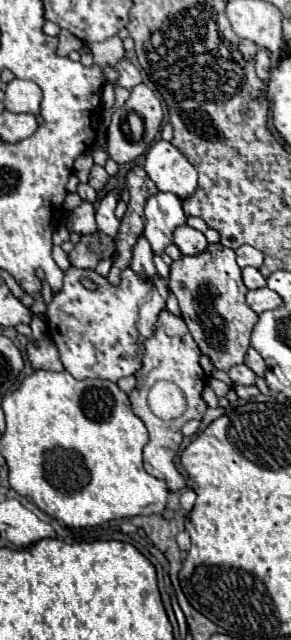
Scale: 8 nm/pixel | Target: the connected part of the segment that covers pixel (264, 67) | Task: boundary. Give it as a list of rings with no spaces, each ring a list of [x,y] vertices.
[[[259,49],[257,51],[257,55],[255,55],[255,67],[257,67],[257,77],[261,81],[267,81],[269,75],[271,75],[271,67],[273,67],[267,49]]]

